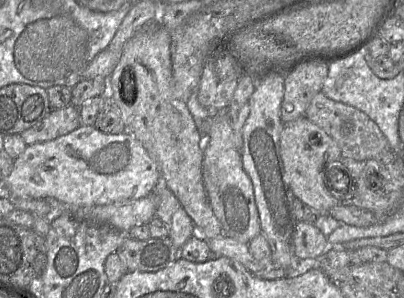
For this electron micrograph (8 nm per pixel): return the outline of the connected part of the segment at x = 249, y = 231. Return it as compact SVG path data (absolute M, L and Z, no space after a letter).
M228 108L210 119L209 141L203 153L203 184L225 236L247 243L261 233L259 213L255 203L253 185L242 164L241 153L233 142L233 131Z

